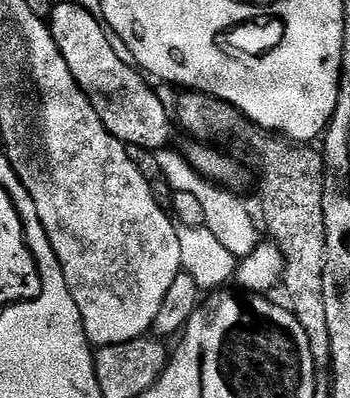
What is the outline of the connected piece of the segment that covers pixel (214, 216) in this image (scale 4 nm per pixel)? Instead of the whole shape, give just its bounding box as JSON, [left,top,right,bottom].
[156,150,263,261]

